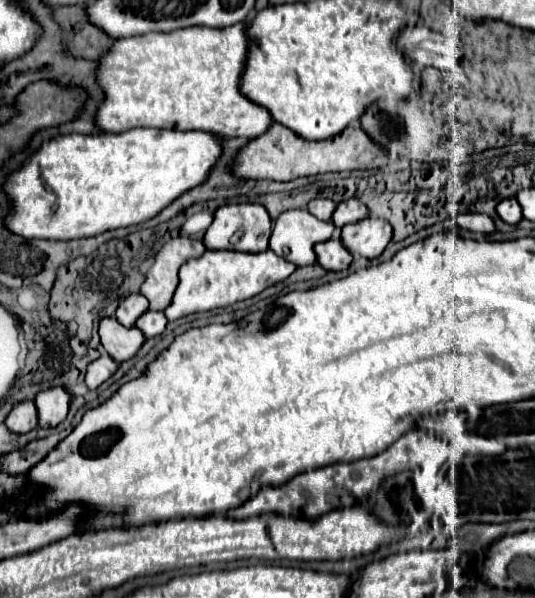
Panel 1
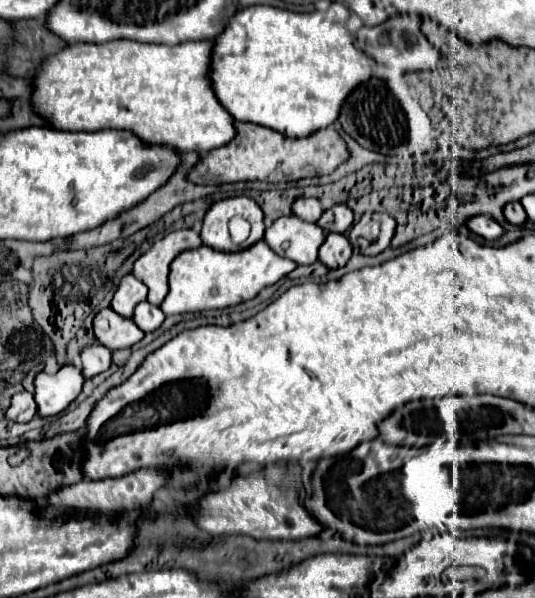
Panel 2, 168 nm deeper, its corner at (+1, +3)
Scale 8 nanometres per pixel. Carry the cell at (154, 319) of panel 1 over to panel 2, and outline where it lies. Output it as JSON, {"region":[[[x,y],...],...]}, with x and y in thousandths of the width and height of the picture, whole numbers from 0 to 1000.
{"region":[[[265,503],[262,510],[254,510],[247,533],[269,557],[280,557],[280,554],[288,554],[288,550],[295,550],[303,543],[307,523],[303,523],[299,513],[288,513],[277,503]]]}

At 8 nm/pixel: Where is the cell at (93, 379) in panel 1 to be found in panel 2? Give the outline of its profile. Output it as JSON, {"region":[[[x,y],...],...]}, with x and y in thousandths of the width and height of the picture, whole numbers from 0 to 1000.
{"region":[[[187,574],[157,580],[153,584],[153,607],[157,607],[153,620],[157,620],[157,630],[168,634],[168,630],[198,620],[206,614],[206,600],[209,600],[206,584],[198,584]]]}

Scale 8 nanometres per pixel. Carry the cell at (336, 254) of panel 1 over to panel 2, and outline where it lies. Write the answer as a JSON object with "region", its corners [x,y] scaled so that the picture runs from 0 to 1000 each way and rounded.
{"region":[[[613,390],[609,403],[598,413],[598,436],[613,446],[613,450],[632,450],[643,446],[647,436],[658,426],[658,413],[647,393],[636,390]]]}

